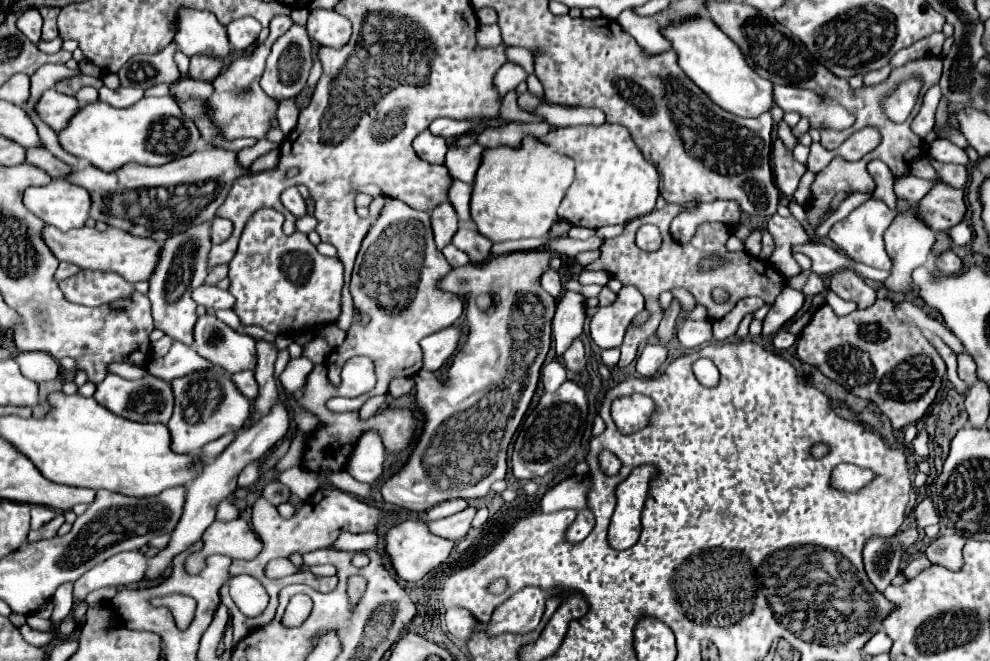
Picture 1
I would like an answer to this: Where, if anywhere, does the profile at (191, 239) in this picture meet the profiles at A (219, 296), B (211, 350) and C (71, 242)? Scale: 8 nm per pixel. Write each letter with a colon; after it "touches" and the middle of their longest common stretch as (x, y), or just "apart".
A: touches (192, 294)
B: touches (193, 332)
C: touches (156, 262)

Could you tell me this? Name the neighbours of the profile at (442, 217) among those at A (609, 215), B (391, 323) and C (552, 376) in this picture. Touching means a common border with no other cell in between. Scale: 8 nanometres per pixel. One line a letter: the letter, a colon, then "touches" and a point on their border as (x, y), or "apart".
A: apart
B: touches (432, 233)
C: apart

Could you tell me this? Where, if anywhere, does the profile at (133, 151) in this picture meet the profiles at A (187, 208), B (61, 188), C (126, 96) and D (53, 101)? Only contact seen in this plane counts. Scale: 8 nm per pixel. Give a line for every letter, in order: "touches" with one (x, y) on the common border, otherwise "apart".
A: touches (121, 166)
B: apart
C: touches (120, 107)
D: touches (69, 120)

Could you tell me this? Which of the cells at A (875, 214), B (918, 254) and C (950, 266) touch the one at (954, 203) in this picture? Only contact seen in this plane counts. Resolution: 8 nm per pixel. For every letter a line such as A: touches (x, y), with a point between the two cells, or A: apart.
A: apart
B: touches (923, 220)
C: apart

